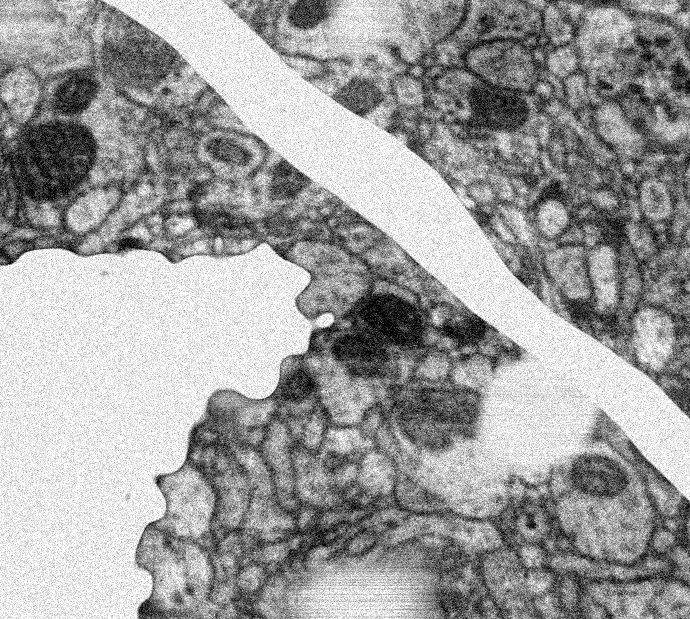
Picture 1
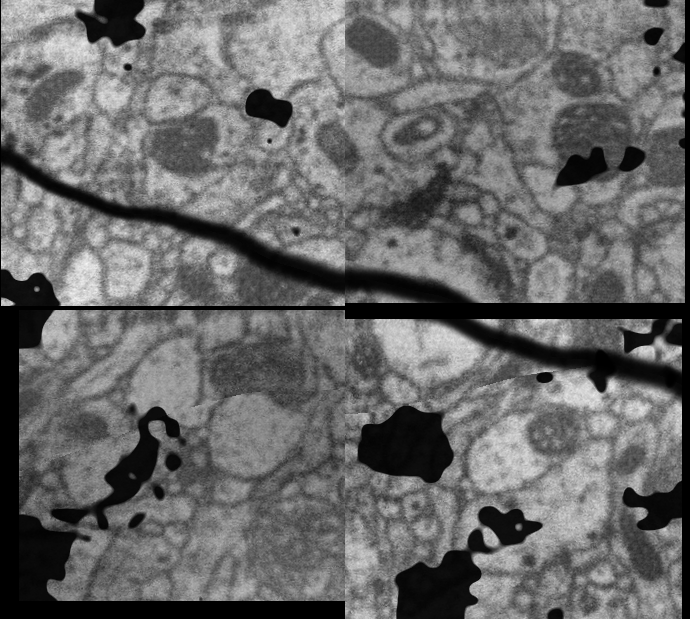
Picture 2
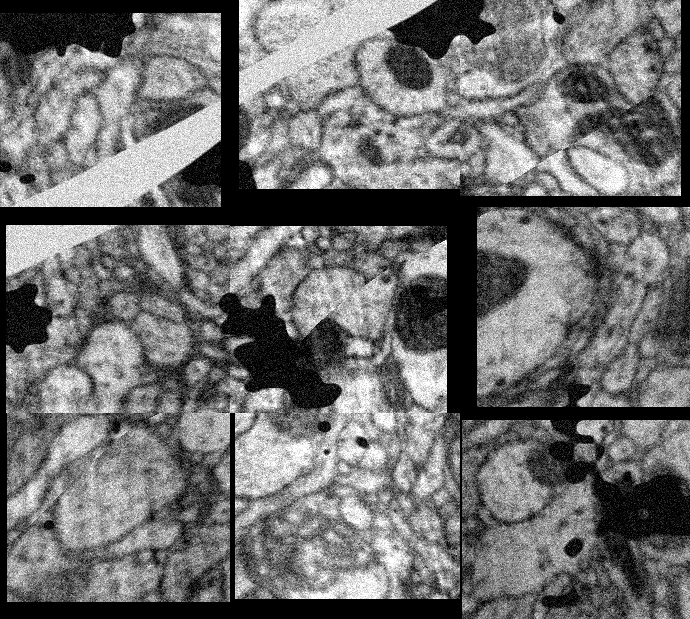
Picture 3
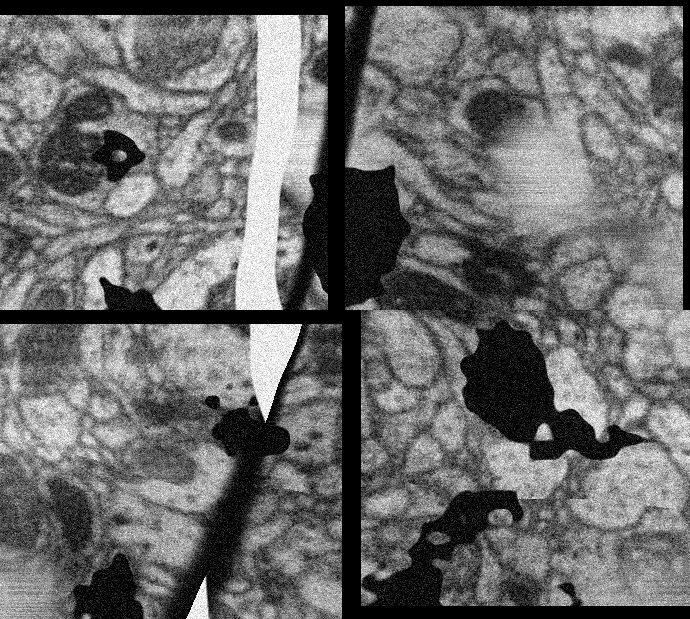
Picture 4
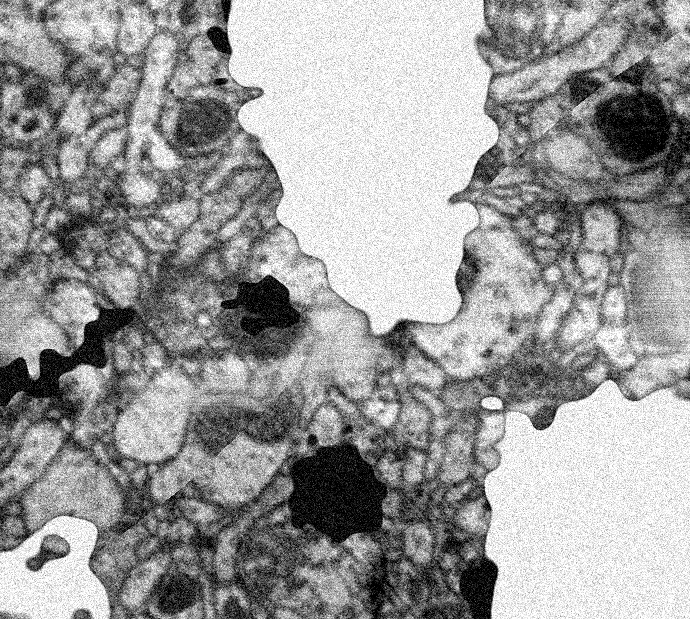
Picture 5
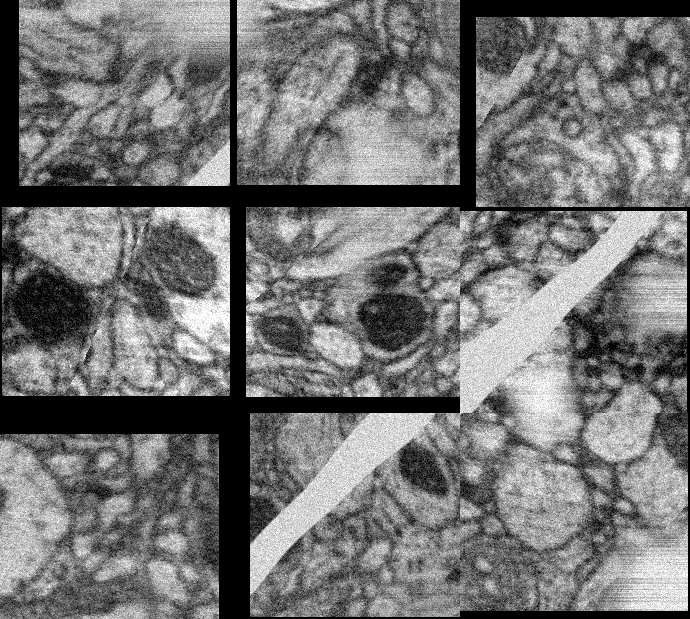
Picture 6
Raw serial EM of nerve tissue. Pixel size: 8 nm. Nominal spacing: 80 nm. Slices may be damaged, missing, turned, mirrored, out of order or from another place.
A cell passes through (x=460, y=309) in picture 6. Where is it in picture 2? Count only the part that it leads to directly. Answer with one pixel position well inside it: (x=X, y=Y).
(x=57, y=322)

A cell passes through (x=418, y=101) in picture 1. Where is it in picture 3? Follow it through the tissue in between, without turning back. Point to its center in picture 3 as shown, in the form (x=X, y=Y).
(x=303, y=129)

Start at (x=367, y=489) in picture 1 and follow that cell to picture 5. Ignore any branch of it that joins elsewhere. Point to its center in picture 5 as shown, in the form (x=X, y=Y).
(x=325, y=430)

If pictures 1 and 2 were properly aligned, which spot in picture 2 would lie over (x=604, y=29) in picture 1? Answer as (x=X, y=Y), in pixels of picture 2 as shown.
(x=65, y=62)

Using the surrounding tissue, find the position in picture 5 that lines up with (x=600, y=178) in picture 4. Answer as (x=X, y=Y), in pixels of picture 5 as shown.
(x=107, y=180)

